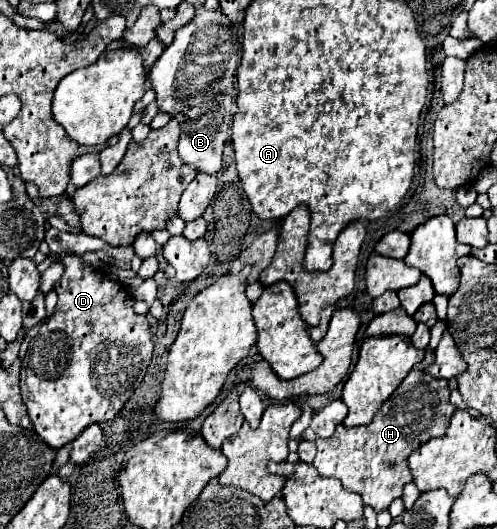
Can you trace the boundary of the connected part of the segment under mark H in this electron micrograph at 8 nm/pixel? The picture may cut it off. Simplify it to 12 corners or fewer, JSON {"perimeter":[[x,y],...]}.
{"perimeter":[[412,369],[368,425],[318,439],[314,467],[378,513],[444,435],[448,381]]}

